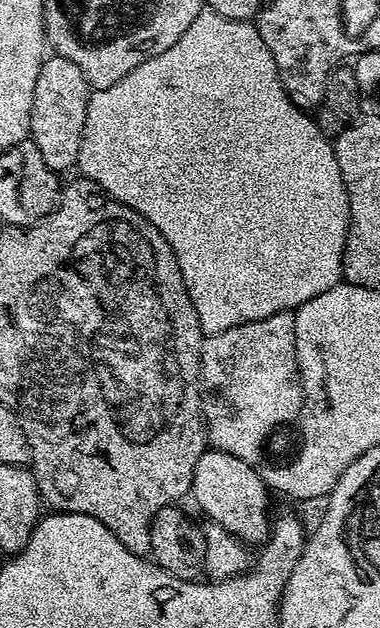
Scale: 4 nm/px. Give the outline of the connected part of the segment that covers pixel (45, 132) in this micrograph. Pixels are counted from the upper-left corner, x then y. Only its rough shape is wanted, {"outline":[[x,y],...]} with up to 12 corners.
{"outline":[[52,53],[34,81],[30,141],[57,173],[73,170],[90,88]]}

